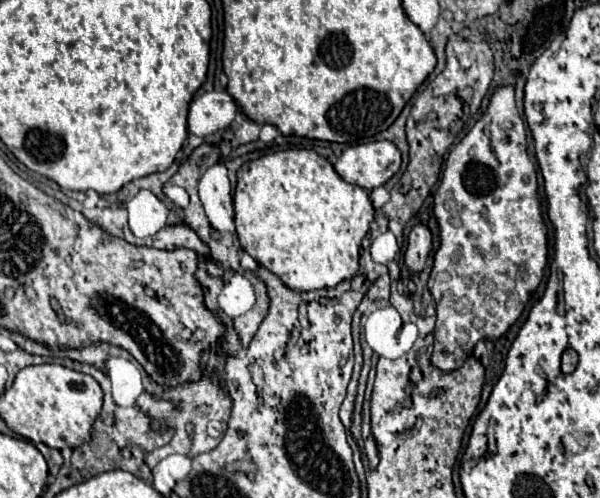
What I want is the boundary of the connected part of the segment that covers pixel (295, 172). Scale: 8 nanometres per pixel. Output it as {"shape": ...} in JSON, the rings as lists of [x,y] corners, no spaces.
{"shape":[[[282,150],[246,162],[238,170],[236,180],[234,222],[240,246],[260,266],[276,274],[290,290],[308,292],[336,286],[358,272],[360,246],[374,220],[370,192],[344,182],[326,158],[318,156],[314,150]]]}

